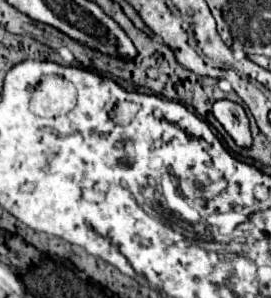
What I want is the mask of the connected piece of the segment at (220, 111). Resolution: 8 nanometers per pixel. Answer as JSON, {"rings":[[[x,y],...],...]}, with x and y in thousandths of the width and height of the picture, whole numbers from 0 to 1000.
{"rings":[[[808,336],[786,349],[786,369],[793,369],[793,396],[815,409],[830,443],[860,463],[860,477],[882,497],[926,497],[934,463],[897,356],[845,336]]]}

